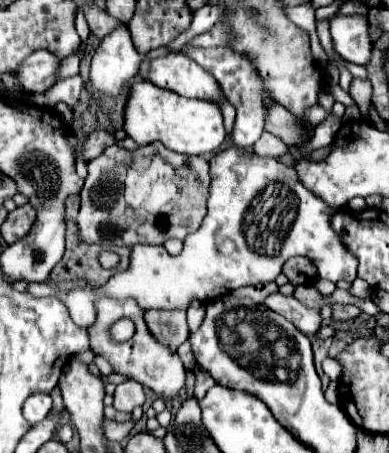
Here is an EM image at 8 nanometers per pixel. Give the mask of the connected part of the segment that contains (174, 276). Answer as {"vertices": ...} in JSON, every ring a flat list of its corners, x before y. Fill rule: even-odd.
{"vertices":[[229,147,225,151,219,151,211,157,211,187,209,187,209,201,207,201,207,215,201,223,201,227,187,235,181,255,171,257,167,255,165,247,159,245,133,245,131,263,129,269,123,273,115,273,103,287,89,289,89,287,75,287,73,291,61,295,55,293,55,289,49,283,29,283,27,293,31,297,57,297,63,301,69,309,71,319,79,327,93,325,97,311,95,311,95,299,97,297,113,297,113,299,135,299,137,305,141,305,143,311,149,309,187,309,191,301,213,301,217,297,223,297,231,293,233,289,245,287,245,285,257,285,265,281,275,281,275,277,281,273,283,263,293,257,301,255,313,261,317,265,317,275,323,279,329,279,333,283,337,281,355,281,357,277,357,259,345,249,345,243,337,233,333,233,331,217,335,213,333,207,325,205,321,197,315,193,309,193,297,177,295,169,285,167,279,159,273,157,259,157,257,153,249,149,237,149],[285,215,295,215,293,225,289,225,289,231,285,235]]}

